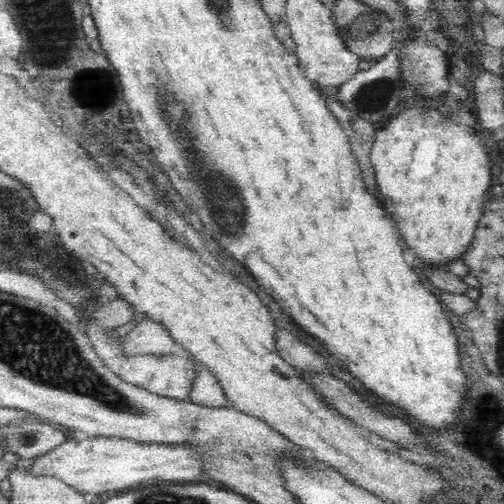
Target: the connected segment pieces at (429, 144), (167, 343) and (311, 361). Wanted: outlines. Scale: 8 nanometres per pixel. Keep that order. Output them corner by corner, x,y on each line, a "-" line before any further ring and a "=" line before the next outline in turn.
407,108
399,109
402,110
400,114
396,116
389,117
388,120
384,121
376,129
375,142
373,143
373,148
371,149
370,161
372,167
375,171
376,185
378,185
378,192
380,193
380,199
382,201
383,208
390,212
391,218
394,218
398,222
398,228
400,228
400,234
404,238
404,242
407,247
417,255
422,263
428,263
428,265
438,265
439,268
445,268
447,270
446,263
449,260
461,258
465,254
468,244
472,242
474,238
474,232
478,228
478,220
482,216
482,210
485,208
485,202
488,198
489,189
491,188
490,181
491,177
491,150
485,146
483,141
483,136
479,134
470,134
468,130
462,130
462,126
458,126
452,118
444,116
442,112
436,112
432,108
=
145,318
136,322
136,326
122,338
122,353
130,355
161,355
177,349
172,335
162,323
=
278,328
274,341
276,341
276,349
282,355
282,359
299,372
332,375
328,360
314,348
299,340
292,332

